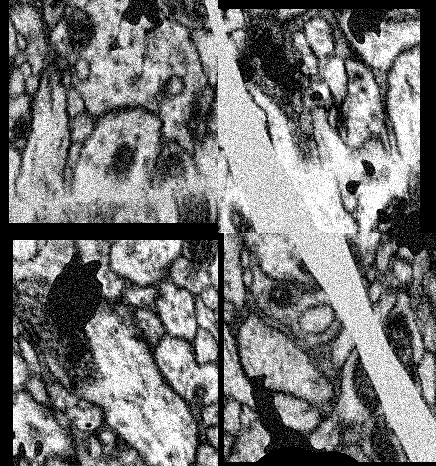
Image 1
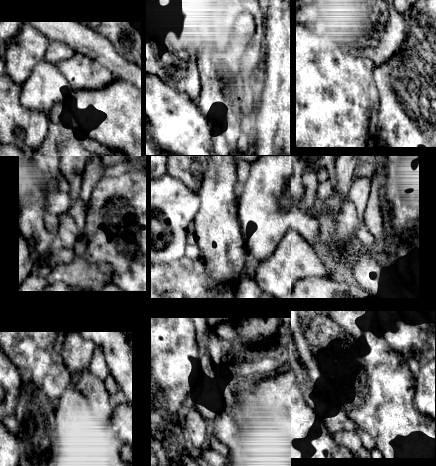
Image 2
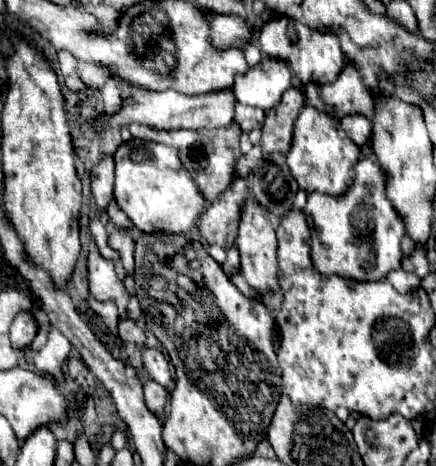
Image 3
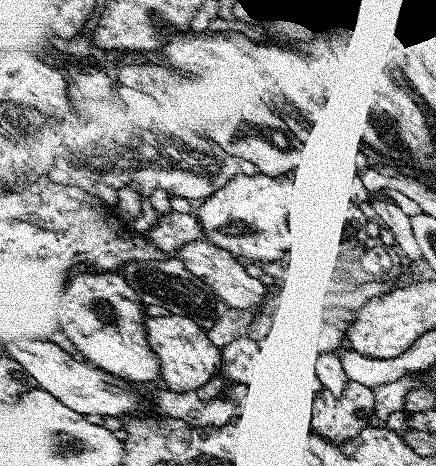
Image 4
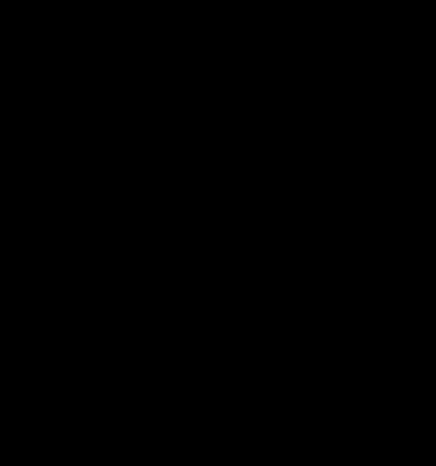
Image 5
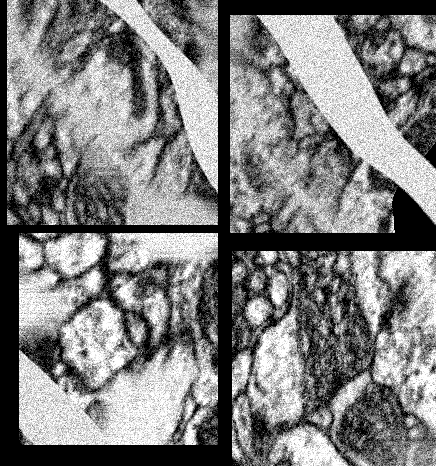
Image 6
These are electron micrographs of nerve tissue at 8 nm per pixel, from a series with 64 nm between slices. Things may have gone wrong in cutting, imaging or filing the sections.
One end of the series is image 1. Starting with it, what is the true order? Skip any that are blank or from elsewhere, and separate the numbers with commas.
1, 4, 2, 6, 3

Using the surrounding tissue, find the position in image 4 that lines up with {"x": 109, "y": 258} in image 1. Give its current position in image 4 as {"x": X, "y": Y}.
{"x": 175, "y": 392}

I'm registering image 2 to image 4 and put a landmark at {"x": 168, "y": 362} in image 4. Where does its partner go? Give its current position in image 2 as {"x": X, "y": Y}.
{"x": 279, "y": 256}

